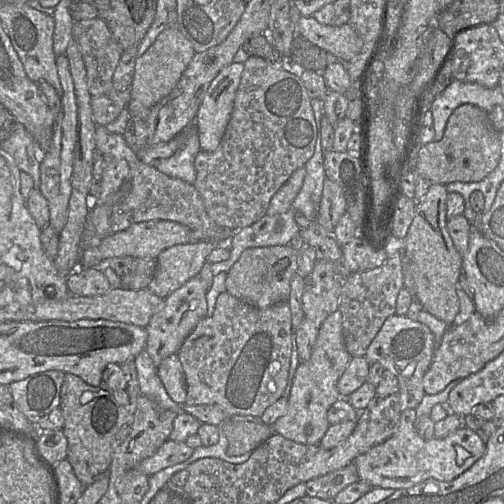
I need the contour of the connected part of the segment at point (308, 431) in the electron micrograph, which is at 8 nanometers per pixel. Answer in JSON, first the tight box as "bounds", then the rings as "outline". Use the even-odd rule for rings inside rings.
{"bounds":[271,310,351,445],"outline":[[[337,310],[321,324],[310,359],[299,363],[288,397],[287,412],[271,425],[274,432],[300,444],[319,445],[330,426],[327,412],[340,399],[337,382],[351,358],[343,337],[342,314]]]}

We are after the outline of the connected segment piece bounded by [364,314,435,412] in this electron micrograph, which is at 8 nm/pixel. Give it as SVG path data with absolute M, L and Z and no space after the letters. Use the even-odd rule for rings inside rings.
M406 315L389 316L376 337L370 343L365 358L369 364L379 363L385 370L393 373L399 381L400 409L416 409L426 395L423 378L432 361L435 351L435 338L431 330L419 321Z

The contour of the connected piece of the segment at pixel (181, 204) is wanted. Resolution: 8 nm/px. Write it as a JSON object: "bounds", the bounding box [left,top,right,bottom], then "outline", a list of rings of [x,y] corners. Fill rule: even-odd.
{"bounds":[92,126,224,232],"outline":[[[97,126],[95,141],[96,149],[104,160],[104,170],[100,195],[92,198],[92,204],[112,205],[112,232],[125,229],[133,223],[151,220],[177,222],[194,231],[224,230],[209,218],[194,185],[170,177],[160,172],[157,167],[141,162],[123,135],[109,132],[106,126]],[[125,187],[128,187],[127,191],[124,191]]]}

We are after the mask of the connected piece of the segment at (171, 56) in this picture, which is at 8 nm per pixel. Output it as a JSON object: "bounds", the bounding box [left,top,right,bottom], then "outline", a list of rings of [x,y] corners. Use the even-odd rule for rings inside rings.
{"bounds":[127,27,199,120],"outline":[[[166,27],[147,51],[138,56],[135,61],[134,77],[129,87],[131,99],[127,106],[130,116],[137,116],[146,120],[150,110],[176,87],[196,53],[199,52],[194,50],[191,41],[183,35],[178,27]]]}

